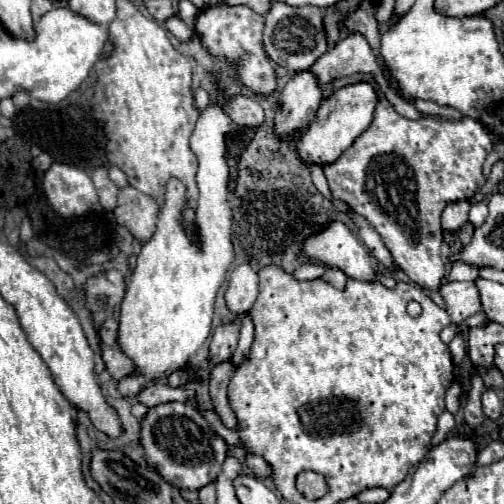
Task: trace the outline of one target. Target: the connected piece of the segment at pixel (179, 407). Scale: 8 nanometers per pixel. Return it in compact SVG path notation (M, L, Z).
M164 403L152 407L140 423L140 445L150 467L154 467L170 485L182 491L198 491L212 483L226 459L226 443L216 435L200 411L188 403Z

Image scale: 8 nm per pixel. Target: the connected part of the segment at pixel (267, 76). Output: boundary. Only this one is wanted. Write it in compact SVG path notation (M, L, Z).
M218 3L218 5L202 9L196 19L196 33L204 49L210 55L224 59L226 63L232 65L238 85L254 91L258 97L268 97L276 89L276 73L264 51L262 29L264 29L264 17L244 5Z

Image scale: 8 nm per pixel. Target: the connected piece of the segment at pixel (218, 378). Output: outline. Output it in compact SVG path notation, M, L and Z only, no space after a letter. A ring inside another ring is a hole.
M220 363L212 369L210 373L210 399L214 405L214 411L218 413L218 417L222 419L222 423L230 429L236 429L236 415L228 403L228 395L226 395L226 387L230 383L234 375L234 365L228 363Z

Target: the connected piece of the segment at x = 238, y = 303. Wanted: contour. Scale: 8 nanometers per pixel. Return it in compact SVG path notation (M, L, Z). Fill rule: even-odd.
M242 263L232 271L230 285L226 291L226 305L234 315L248 313L258 297L258 273L248 265Z

